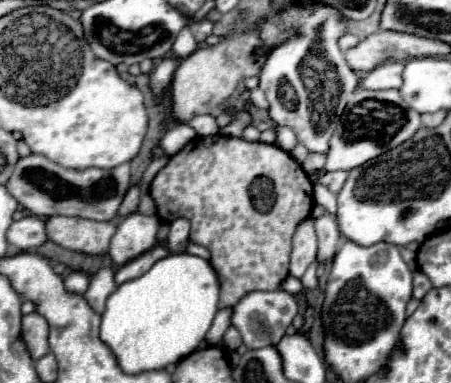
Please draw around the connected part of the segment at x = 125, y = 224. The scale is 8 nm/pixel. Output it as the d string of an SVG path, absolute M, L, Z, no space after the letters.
M134 212L120 220L116 234L110 242L110 258L116 266L122 266L146 250L154 248L156 244L156 232L160 228L160 222L156 216L144 216L140 212Z

